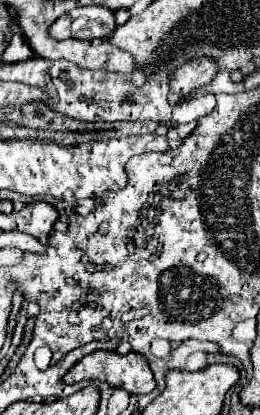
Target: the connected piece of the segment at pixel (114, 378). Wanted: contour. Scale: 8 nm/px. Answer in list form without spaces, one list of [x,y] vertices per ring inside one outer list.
[[[92,352],[84,356],[64,376],[66,384],[80,380],[102,380],[112,388],[122,388],[128,394],[150,394],[156,388],[154,374],[142,354],[116,354],[116,352]]]

